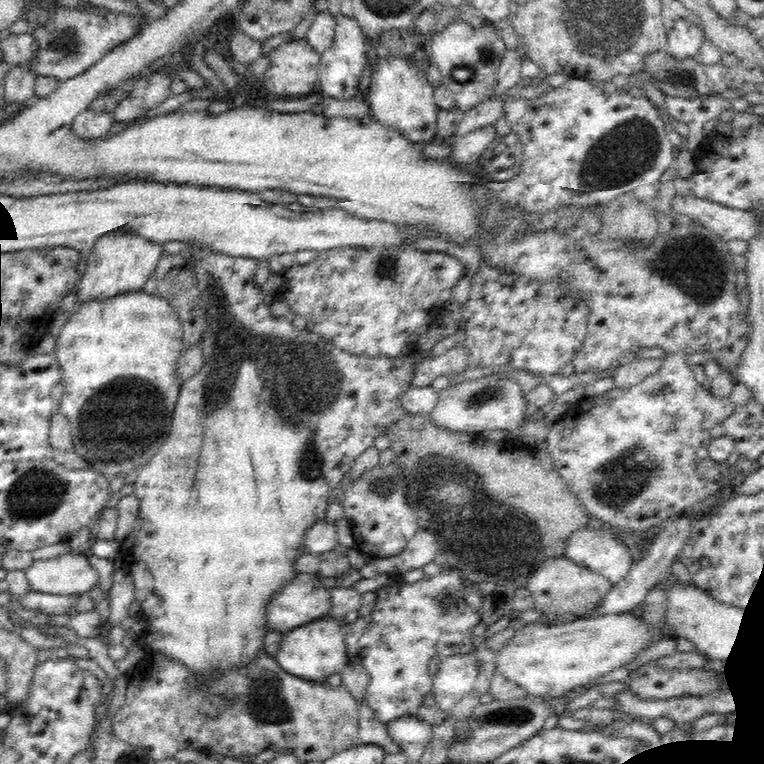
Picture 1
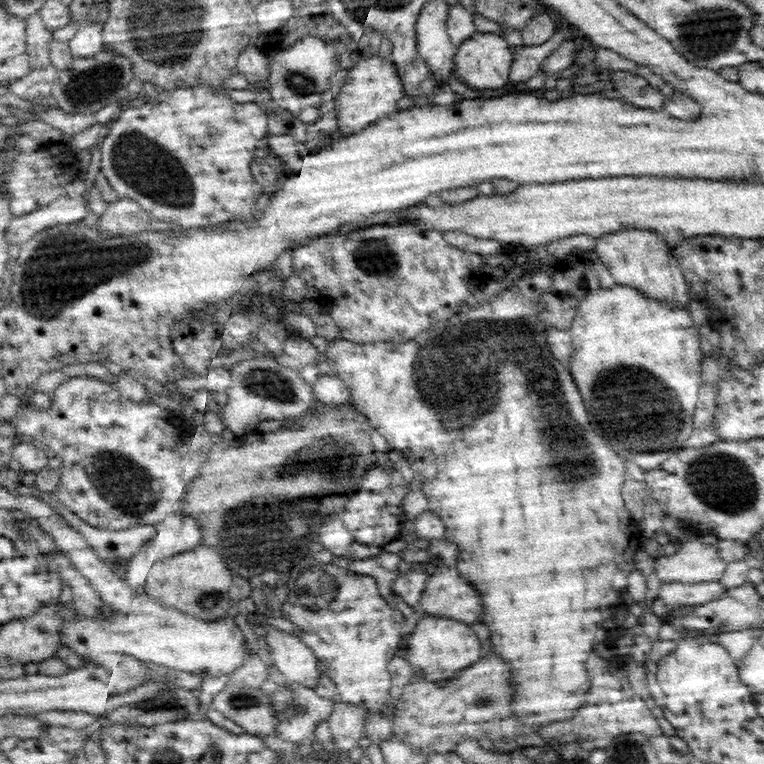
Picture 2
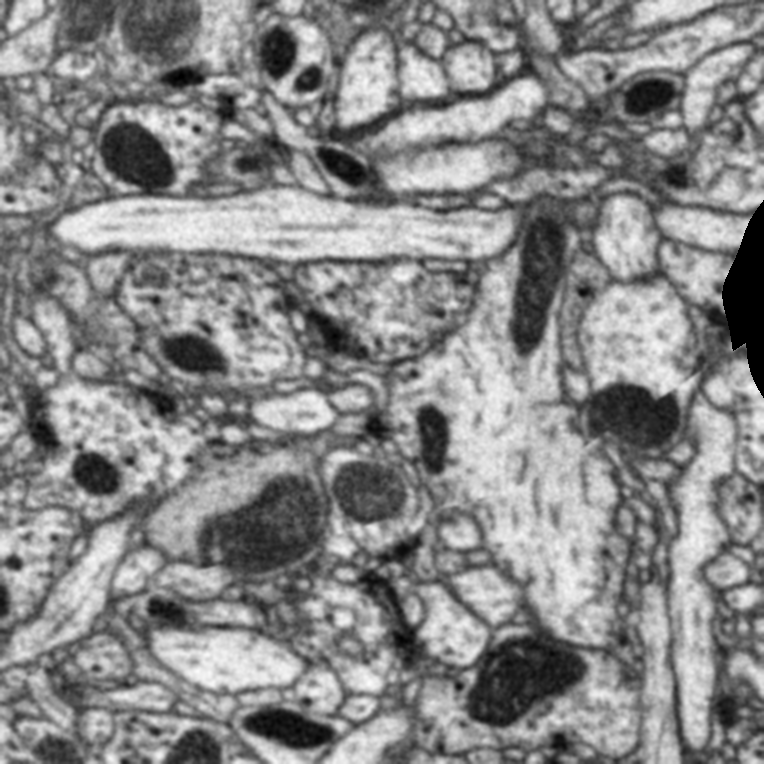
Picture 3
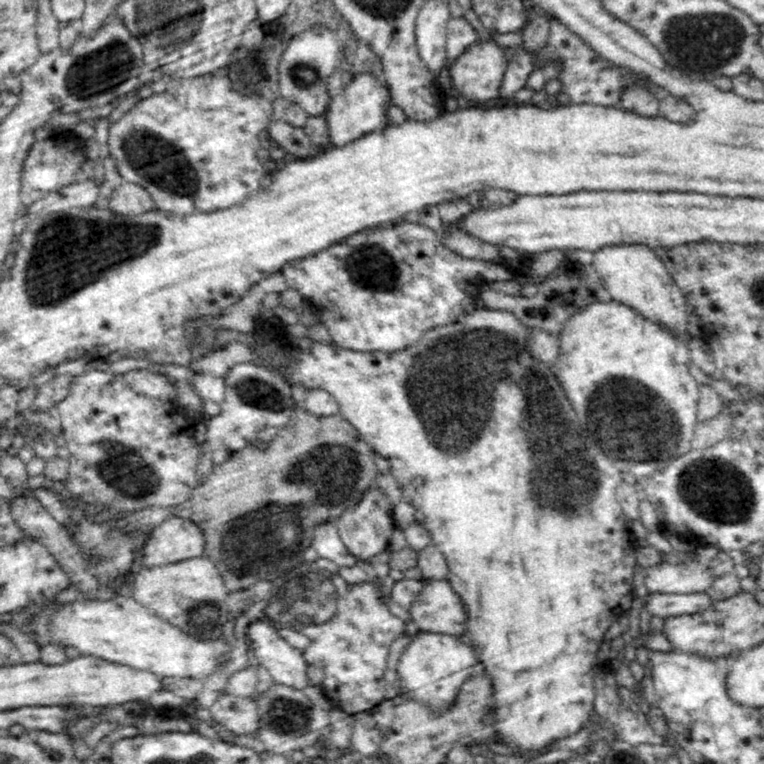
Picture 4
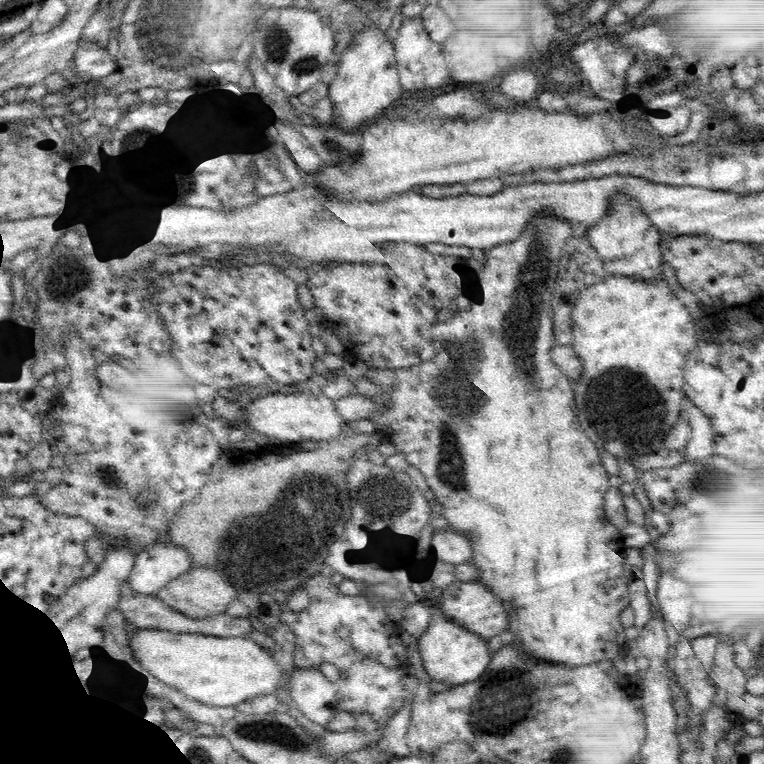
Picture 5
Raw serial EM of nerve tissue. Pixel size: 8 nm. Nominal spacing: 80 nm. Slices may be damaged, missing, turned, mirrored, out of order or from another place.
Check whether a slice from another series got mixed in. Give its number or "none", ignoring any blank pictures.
none

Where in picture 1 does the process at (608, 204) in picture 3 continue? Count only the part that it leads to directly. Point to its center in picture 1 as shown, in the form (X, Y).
(121, 262)

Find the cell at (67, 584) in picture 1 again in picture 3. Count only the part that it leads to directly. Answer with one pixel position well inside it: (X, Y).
(726, 572)

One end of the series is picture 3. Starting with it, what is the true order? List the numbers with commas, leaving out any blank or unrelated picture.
3, 5, 1, 2, 4

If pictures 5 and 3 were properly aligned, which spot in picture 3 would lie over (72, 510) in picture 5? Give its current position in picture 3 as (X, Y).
(56, 503)

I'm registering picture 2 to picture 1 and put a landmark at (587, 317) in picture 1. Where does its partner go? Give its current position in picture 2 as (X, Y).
(164, 326)

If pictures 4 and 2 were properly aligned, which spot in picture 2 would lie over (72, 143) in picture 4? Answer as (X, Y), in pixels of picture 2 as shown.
(68, 153)

